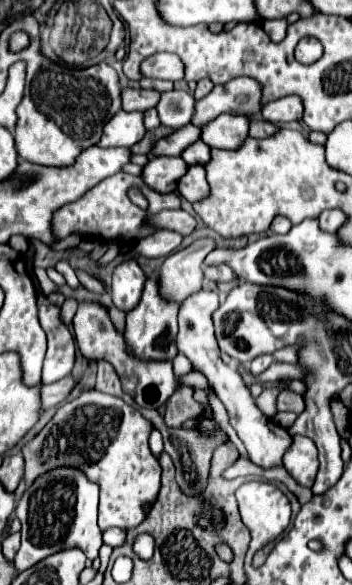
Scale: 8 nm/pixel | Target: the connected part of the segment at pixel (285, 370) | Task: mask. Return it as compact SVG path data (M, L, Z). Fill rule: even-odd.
M273 362L269 368L265 370L265 374L259 374L259 376L247 374L243 364L237 364L237 372L241 374L241 378L243 378L243 382L245 382L247 386L251 386L251 384L263 384L263 382L275 382L283 380L283 378L299 378L299 380L304 380L305 374L307 374L305 369L299 364L294 365L278 362Z

